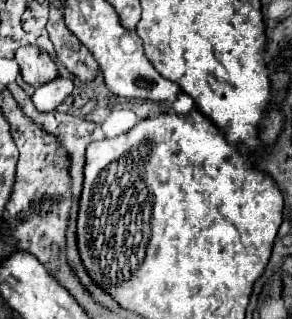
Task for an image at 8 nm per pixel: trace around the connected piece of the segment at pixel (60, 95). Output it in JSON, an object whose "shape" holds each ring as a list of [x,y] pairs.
{"shape":[[[57,76],[55,80],[49,80],[49,84],[41,84],[31,98],[39,110],[49,112],[55,110],[71,92],[73,92],[73,80],[67,76]]]}

